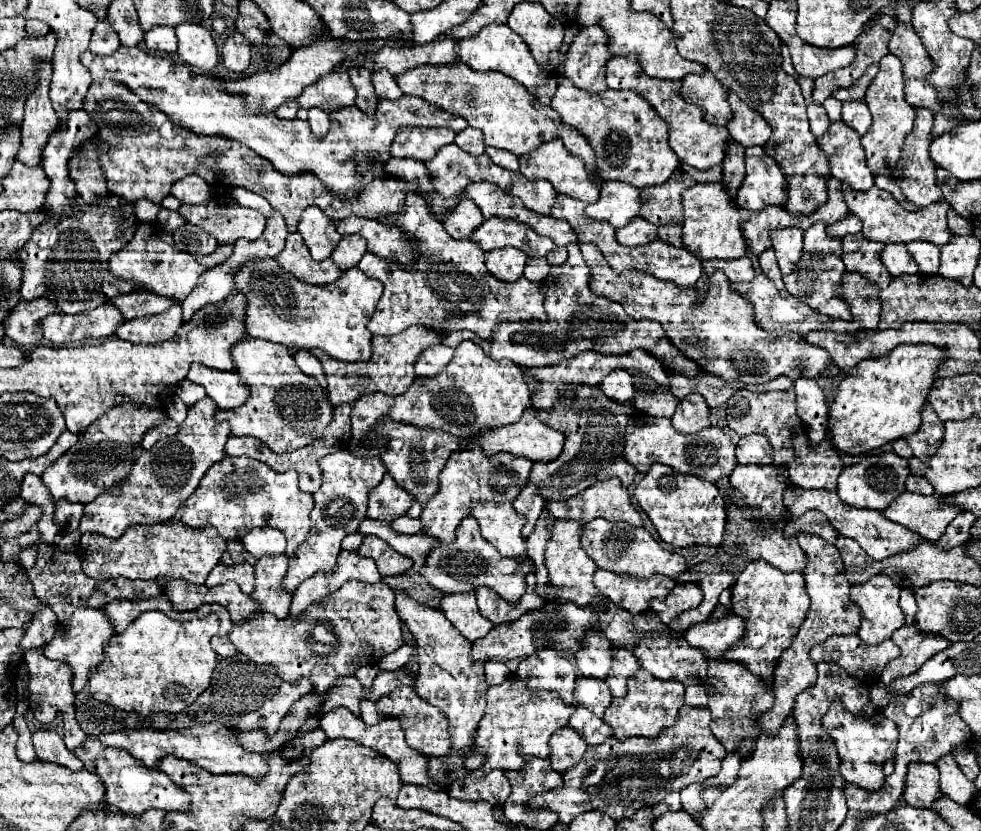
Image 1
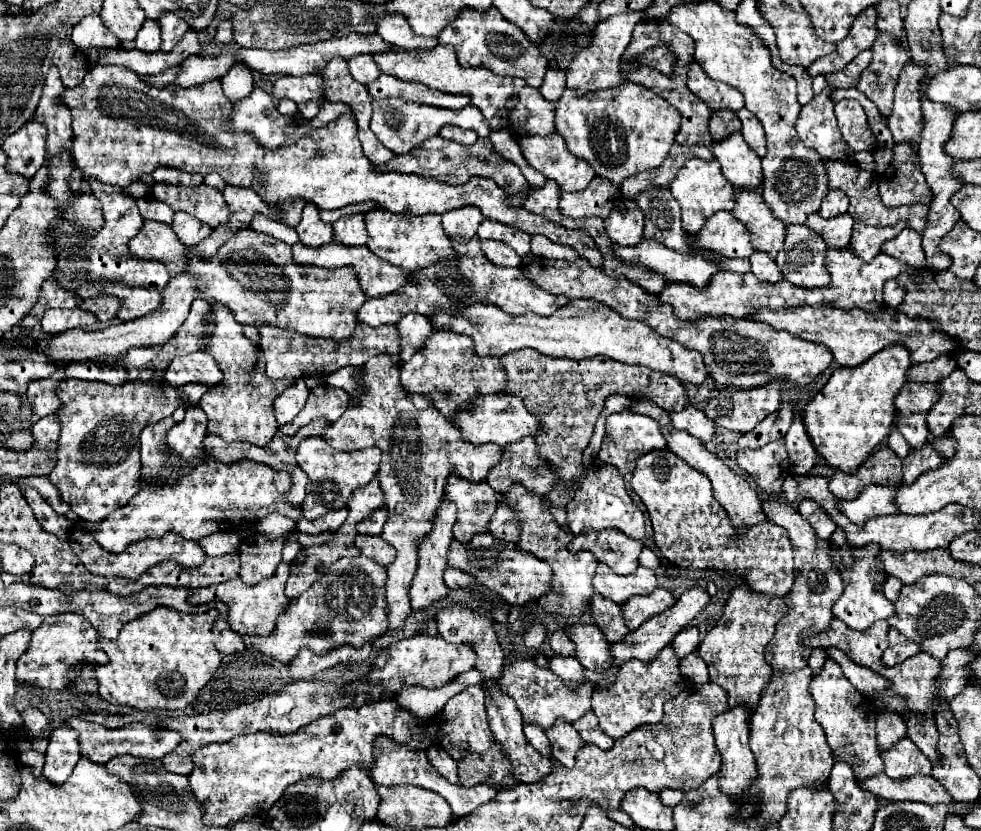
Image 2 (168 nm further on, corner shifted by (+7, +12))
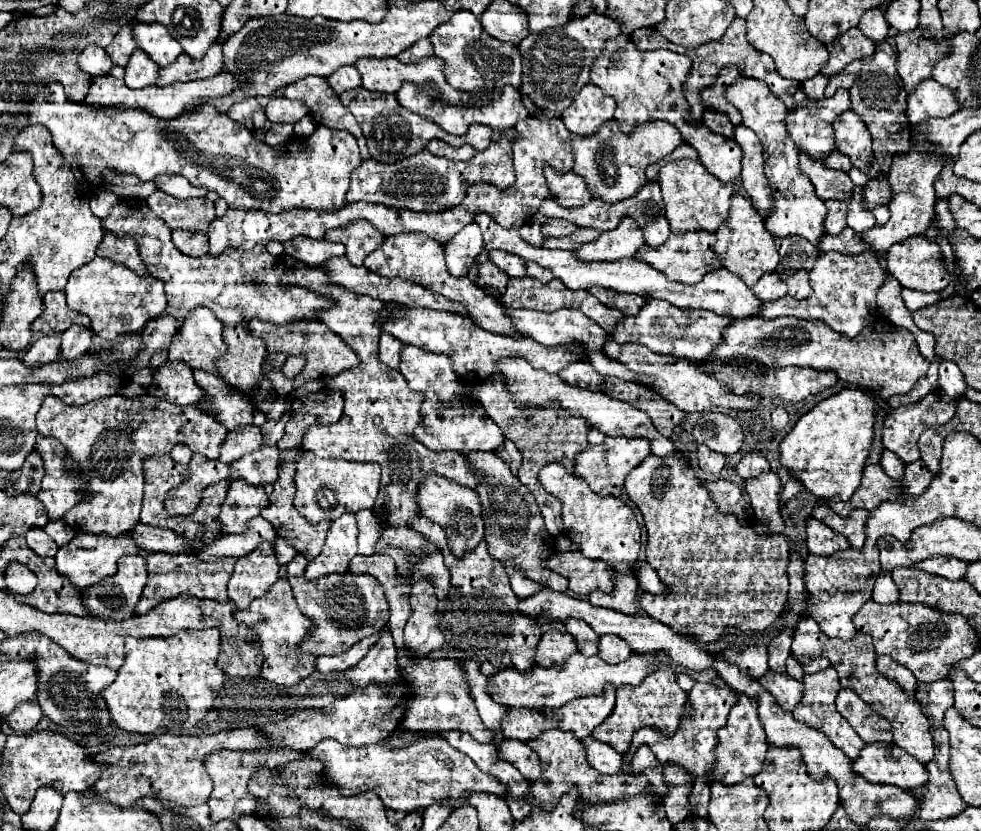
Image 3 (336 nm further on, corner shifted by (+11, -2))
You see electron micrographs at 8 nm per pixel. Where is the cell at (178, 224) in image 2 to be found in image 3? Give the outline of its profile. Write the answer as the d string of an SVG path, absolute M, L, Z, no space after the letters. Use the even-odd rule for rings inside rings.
M172 231L172 241L184 255L200 257L208 253L208 237L200 231Z

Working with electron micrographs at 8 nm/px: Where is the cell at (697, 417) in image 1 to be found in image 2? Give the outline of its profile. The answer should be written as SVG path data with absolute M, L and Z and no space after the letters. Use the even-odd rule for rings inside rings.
M686 405L686 409L682 409L682 411L670 411L668 415L672 419L672 425L676 425L676 429L688 431L690 435L698 437L704 443L710 441L712 435L716 433L714 423L704 415L704 411L692 407L692 405Z

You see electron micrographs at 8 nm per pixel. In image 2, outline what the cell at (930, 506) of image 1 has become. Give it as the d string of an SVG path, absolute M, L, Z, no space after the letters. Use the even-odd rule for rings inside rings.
M868 485L856 501L840 501L840 511L848 515L854 523L864 523L868 517L880 517L880 515L898 515L900 509L894 501L898 487L888 485Z

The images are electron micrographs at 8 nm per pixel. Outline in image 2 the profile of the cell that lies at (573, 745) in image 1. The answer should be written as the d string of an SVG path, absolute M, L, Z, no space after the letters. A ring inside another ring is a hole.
M524 725L524 735L528 737L530 745L532 745L534 749L538 749L540 753L544 753L546 757L552 753L552 749L550 749L550 743L548 743L548 737L546 737L546 733L544 733L542 729L536 729L536 725Z

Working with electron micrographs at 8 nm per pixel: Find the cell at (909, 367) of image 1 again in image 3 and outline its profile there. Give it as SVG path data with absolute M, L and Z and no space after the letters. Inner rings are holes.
M842 389L838 395L820 401L782 439L782 443L780 443L780 463L782 463L782 467L786 467L790 477L794 477L796 481L802 483L806 493L810 493L818 499L840 497L842 501L848 501L852 497L852 493L856 491L856 487L860 485L864 463L866 463L866 457L870 453L870 447L872 447L874 413L876 413L874 395L870 395L862 389Z

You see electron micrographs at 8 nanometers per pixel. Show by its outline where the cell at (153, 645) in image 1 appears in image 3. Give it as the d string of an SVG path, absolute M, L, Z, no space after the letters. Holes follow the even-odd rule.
M216 629L182 631L172 639L128 639L126 661L118 669L116 681L110 687L106 687L100 695L104 695L114 723L124 731L140 735L152 735L156 731L182 733L186 729L192 729L214 707L216 693L224 685L226 677L224 671L216 665L218 655L220 633Z

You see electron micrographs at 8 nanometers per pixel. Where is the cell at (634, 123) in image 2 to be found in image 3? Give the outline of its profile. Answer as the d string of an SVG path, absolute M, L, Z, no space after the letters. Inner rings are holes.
M608 121L596 135L588 139L580 139L572 135L572 153L574 153L574 173L584 177L590 193L594 199L618 203L622 199L634 197L646 183L646 167L654 161L670 155L678 145L684 141L680 139L680 131L670 123L644 123L632 131L632 135L620 135L616 121Z

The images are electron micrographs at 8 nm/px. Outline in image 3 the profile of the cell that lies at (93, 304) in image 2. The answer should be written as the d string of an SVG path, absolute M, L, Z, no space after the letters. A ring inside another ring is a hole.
M70 327L68 331L64 331L62 335L62 341L60 341L60 353L58 353L58 359L76 359L84 353L88 353L90 345L92 345L92 335L90 329L86 327Z

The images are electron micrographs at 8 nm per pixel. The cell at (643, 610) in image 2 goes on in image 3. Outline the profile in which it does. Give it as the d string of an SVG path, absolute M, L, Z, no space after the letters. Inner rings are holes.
M604 635L598 643L598 657L610 665L622 663L632 655L630 647L618 635Z

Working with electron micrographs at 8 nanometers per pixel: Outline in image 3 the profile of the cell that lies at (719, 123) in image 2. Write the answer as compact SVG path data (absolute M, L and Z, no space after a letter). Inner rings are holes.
M706 109L706 111L704 111L702 123L704 123L712 133L718 133L718 135L730 137L732 131L734 131L734 125L730 123L730 119L728 119L724 113L718 113L718 111L714 111L714 109Z

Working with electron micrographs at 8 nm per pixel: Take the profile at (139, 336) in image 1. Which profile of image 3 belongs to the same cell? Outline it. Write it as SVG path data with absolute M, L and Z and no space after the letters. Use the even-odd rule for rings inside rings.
M102 257L92 259L92 263L86 263L70 275L66 283L66 299L68 307L90 317L92 331L102 339L116 339L124 333L138 333L150 319L162 315L166 309L164 283L148 275L136 275L126 266Z

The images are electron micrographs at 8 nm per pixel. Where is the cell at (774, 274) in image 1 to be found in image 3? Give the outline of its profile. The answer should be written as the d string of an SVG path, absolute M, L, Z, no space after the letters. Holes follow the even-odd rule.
M768 273L760 283L756 283L756 287L752 287L752 291L760 301L776 301L788 295L788 285L776 273Z

